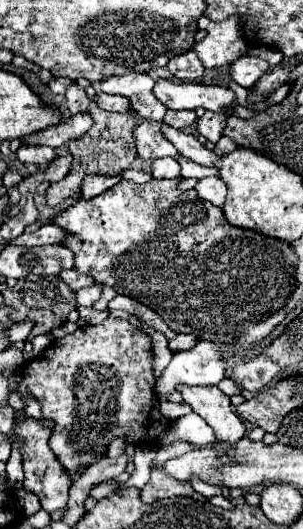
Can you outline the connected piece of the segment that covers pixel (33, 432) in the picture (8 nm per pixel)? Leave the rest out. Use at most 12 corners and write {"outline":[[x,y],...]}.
{"outline":[[26,417],[24,491],[48,513],[68,505],[70,477],[48,447],[50,429]]}

